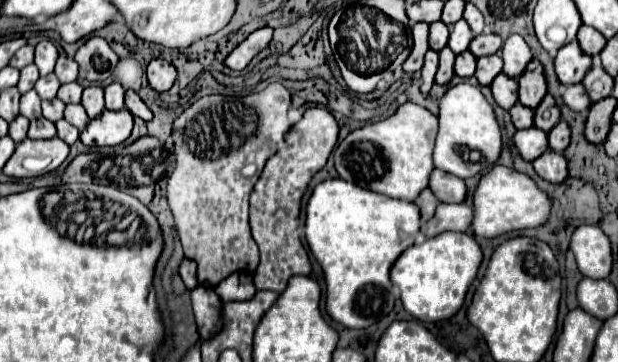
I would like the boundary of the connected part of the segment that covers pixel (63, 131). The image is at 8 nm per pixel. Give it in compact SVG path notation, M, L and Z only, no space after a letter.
M60 119L60 121L56 123L56 129L58 129L58 137L60 137L62 141L66 141L68 145L76 143L78 137L80 137L80 131L78 131L74 125L70 125L68 121L64 121L64 119Z

